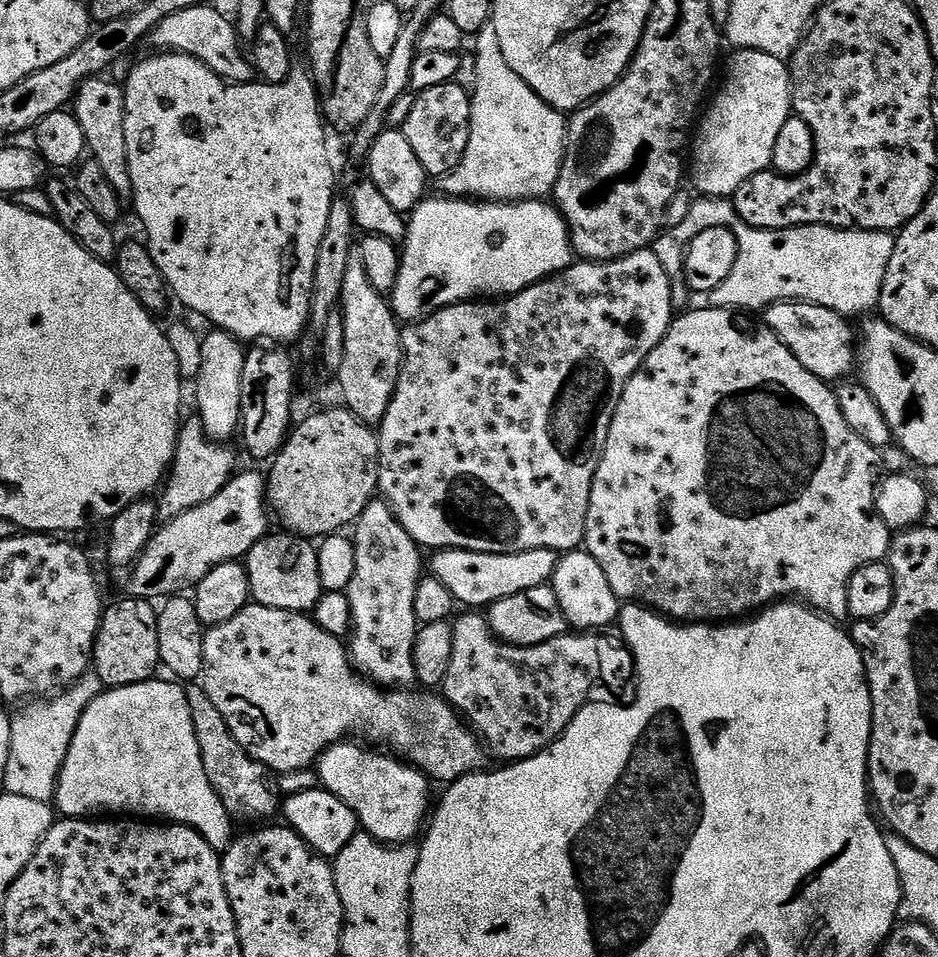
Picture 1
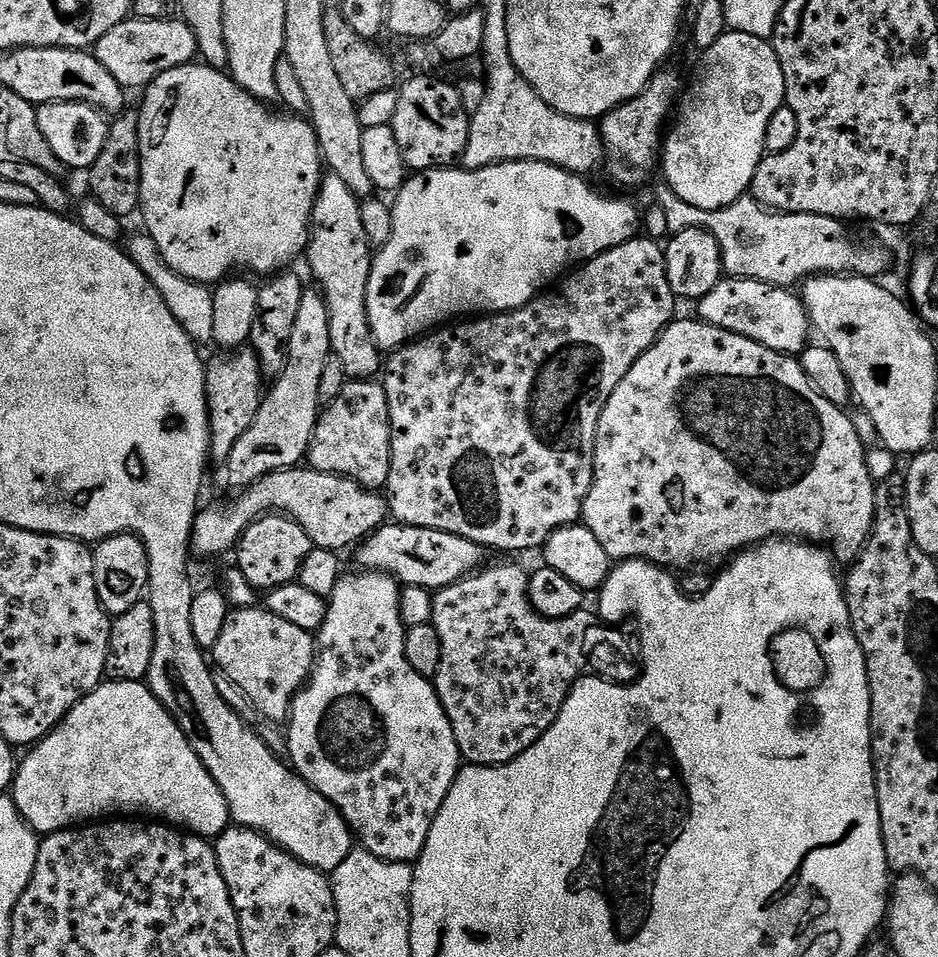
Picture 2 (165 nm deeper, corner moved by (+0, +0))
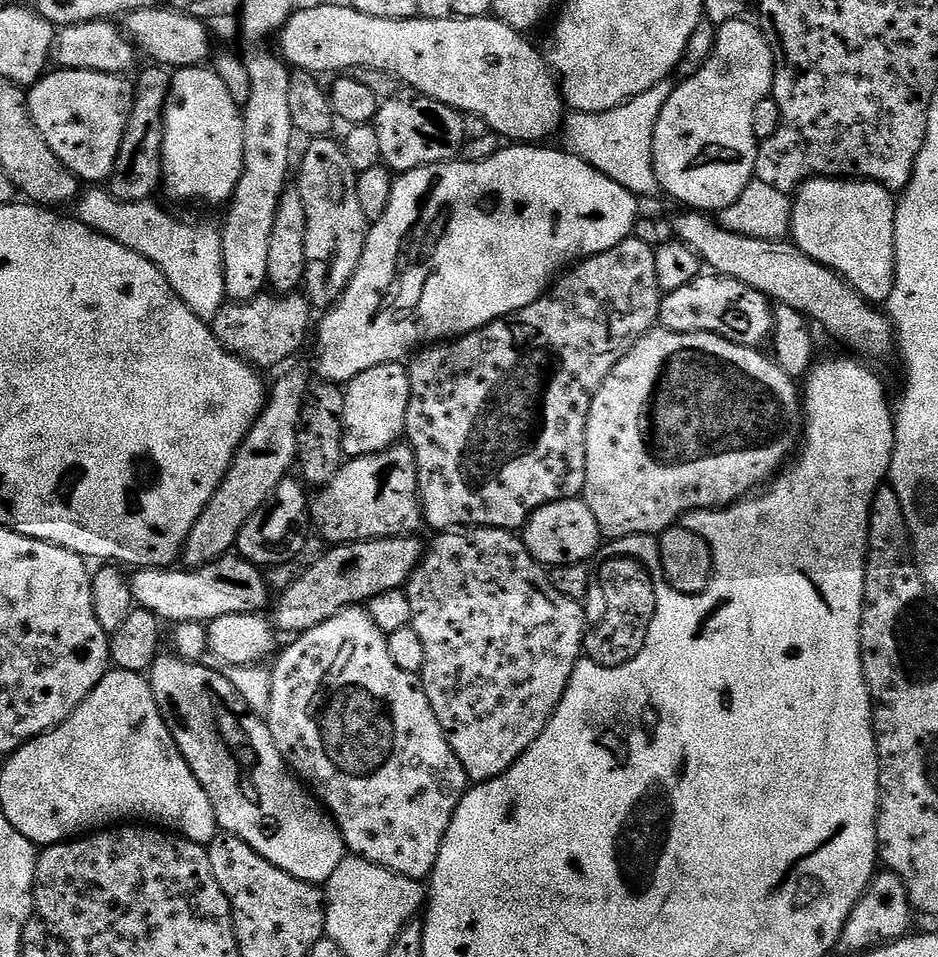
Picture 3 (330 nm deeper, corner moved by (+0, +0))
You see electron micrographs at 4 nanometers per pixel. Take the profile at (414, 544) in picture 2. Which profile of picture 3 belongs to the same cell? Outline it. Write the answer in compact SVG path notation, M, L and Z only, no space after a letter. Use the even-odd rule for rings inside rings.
M391 536L385 540L358 540L355 544L329 547L329 552L321 560L314 561L308 569L305 567L300 577L279 593L280 601L276 604L276 616L274 615L275 627L281 633L299 634L334 618L334 614L344 608L364 606L386 590L404 588L412 576L412 571L419 566L426 553L425 545L420 545L418 541L416 536Z

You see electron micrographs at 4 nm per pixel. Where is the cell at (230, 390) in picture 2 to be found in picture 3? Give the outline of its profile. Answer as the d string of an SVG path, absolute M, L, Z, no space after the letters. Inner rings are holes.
M299 291L287 294L261 294L252 300L226 302L210 321L212 332L222 346L257 370L276 368L296 356L308 340L314 308L307 295Z

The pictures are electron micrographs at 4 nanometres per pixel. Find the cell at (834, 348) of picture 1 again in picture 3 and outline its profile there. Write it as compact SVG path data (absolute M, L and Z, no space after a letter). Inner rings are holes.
M701 274L694 282L667 293L660 302L659 327L666 332L713 332L735 344L756 348L771 337L773 301L729 276Z

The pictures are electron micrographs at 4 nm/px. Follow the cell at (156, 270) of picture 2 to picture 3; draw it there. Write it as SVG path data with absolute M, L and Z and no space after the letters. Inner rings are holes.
M100 186L92 188L79 197L75 205L75 219L81 220L90 230L101 232L106 238L142 254L170 282L174 294L198 314L198 318L212 321L226 303L226 278L222 258L221 229L200 220L179 220L172 212L167 212L155 199L124 202L112 196Z

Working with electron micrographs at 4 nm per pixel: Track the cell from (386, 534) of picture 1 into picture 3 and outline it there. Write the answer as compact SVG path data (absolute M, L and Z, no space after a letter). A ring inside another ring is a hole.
M364 606L344 608L338 614L334 614L334 618L299 633L293 640L296 641L284 653L281 651L275 657L276 665L271 665L270 668L272 685L266 723L274 738L274 746L278 746L288 767L305 785L314 789L320 803L334 817L336 825L340 827L344 847L351 855L363 856L370 863L389 868L399 876L409 876L411 880L423 881L431 877L438 862L438 850L442 850L442 838L446 838L446 830L454 818L454 810L458 802L462 802L465 792L470 787L470 781L466 770L462 770L462 762L458 762L454 750L450 750L450 742L446 742L446 734L442 726L438 726L438 718L434 718L430 698L426 698L420 677L406 674L406 670L402 670L394 662L394 658L390 658L388 637L382 630L378 630L378 626L374 626L374 618L370 618L368 609Z

